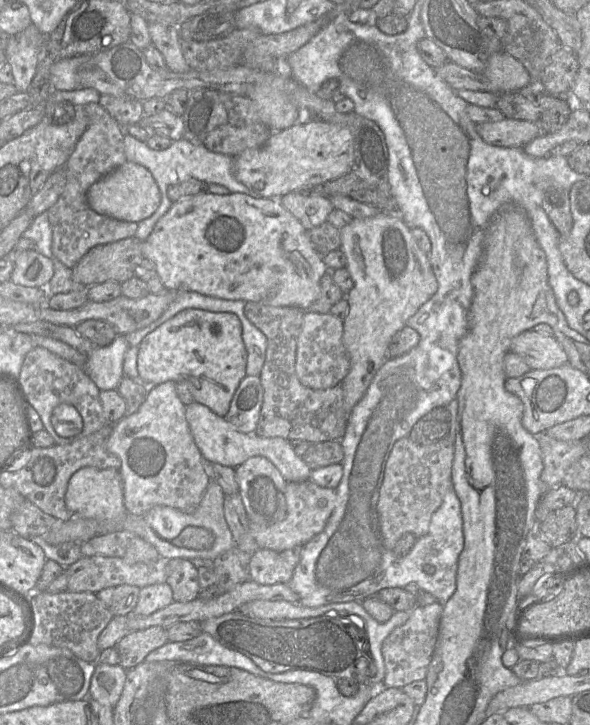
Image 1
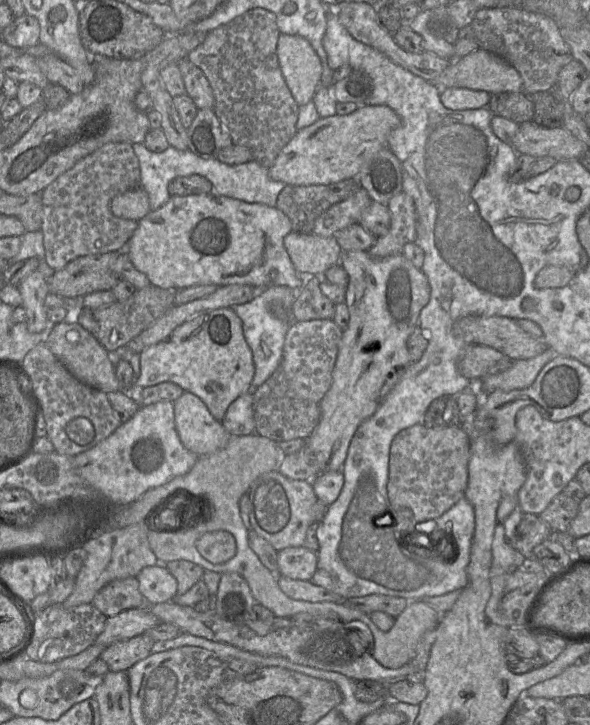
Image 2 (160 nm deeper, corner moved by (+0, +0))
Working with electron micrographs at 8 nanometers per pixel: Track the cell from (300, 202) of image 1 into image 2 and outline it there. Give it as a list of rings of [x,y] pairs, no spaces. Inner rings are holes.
[[[360,187],[348,198],[332,205],[314,223],[312,233],[329,237],[351,224],[358,223],[362,211],[372,202],[367,191]]]

